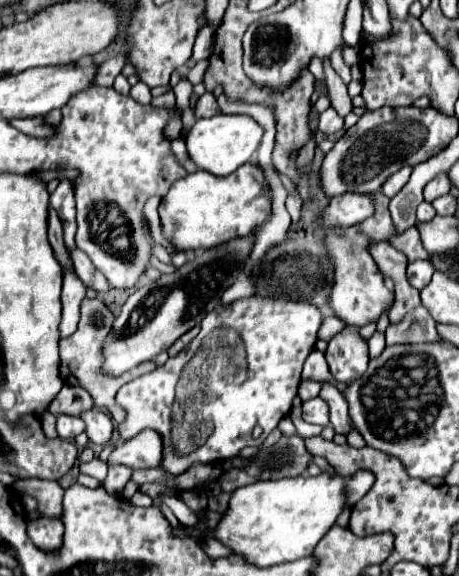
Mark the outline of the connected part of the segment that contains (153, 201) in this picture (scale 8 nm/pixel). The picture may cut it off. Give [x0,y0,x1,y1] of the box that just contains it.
[144,195,176,253]

